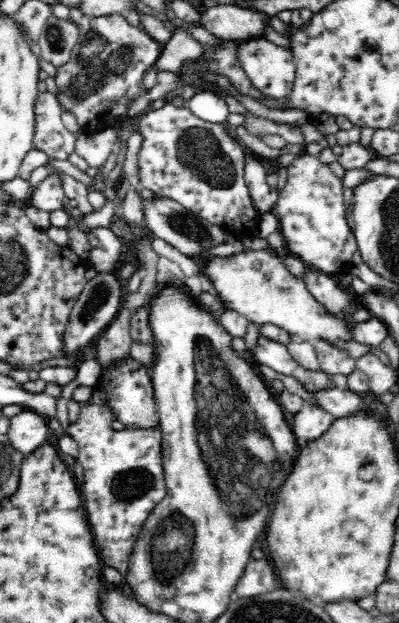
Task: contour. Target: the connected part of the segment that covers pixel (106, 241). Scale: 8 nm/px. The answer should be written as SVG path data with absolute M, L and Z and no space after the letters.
M97 227L88 229L88 242L90 242L90 252L88 252L88 267L94 268L96 272L117 271L120 252L124 248L124 241L120 239L110 228Z

